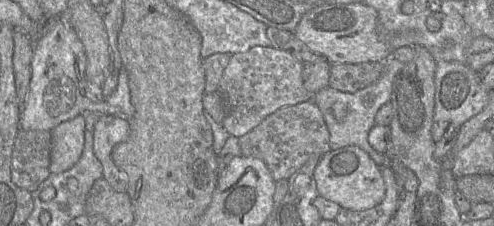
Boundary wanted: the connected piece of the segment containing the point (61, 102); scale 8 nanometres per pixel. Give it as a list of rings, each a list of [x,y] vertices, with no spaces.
[[[58,18],[35,43],[31,58],[31,79],[27,98],[20,111],[21,130],[52,130],[85,111],[96,115],[119,115],[115,107],[95,90],[86,78],[87,58],[77,33],[67,21]]]

